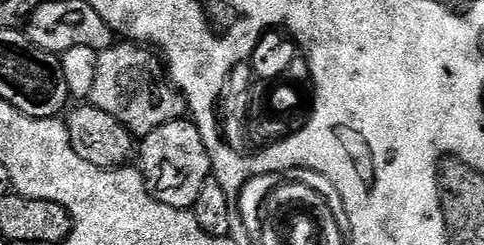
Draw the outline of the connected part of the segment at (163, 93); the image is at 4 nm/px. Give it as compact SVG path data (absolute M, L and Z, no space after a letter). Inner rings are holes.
M119 40L107 50L99 51L97 60L97 77L93 80L93 92L90 105L101 108L101 112L109 112L109 116L117 119L123 127L136 139L141 140L153 132L153 128L161 128L161 124L176 122L188 113L187 99L165 80L165 66L158 53L152 52L146 45Z

